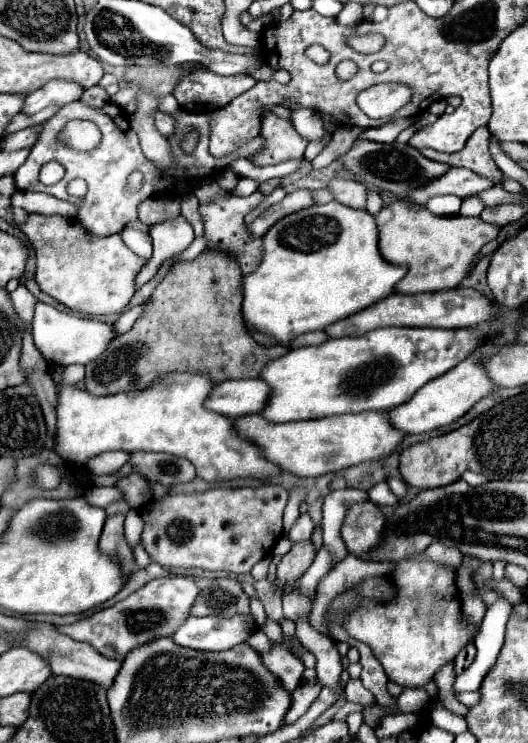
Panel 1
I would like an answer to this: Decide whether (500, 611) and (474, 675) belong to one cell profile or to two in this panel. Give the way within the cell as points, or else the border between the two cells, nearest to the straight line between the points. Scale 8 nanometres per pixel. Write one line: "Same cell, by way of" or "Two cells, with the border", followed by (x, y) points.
Same cell, by way of (488, 643)

